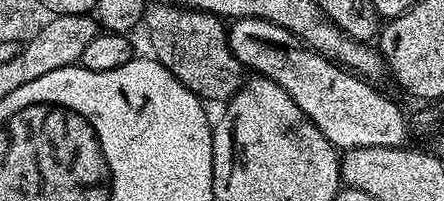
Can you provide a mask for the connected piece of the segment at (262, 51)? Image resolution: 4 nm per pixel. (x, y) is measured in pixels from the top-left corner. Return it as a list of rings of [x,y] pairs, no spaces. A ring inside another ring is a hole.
[[[242,16],[234,19],[228,25],[227,31],[229,33],[229,49],[231,54],[235,54],[235,58],[241,63],[242,69],[249,71],[250,68],[250,73],[265,76],[271,82],[283,86],[283,90],[287,90],[287,94],[291,94],[295,106],[299,106],[299,110],[303,110],[306,118],[333,143],[334,148],[338,150],[399,148],[406,143],[405,116],[395,101],[388,100],[381,92],[376,92],[373,89],[376,87],[370,81],[354,76],[352,72],[342,68],[341,65],[306,48],[283,26],[270,20]]]

